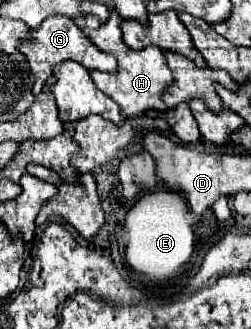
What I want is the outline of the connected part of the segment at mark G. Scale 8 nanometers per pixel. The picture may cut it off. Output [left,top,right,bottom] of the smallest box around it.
[20,17,118,95]

